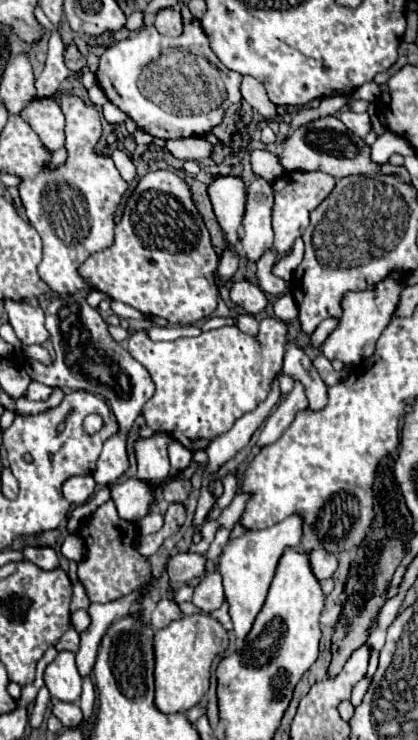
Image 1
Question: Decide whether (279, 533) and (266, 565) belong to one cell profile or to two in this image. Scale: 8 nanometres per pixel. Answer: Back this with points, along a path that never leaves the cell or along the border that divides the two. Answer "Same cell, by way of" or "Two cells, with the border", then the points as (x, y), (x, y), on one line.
Same cell, by way of (270, 549)

